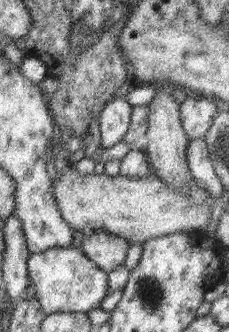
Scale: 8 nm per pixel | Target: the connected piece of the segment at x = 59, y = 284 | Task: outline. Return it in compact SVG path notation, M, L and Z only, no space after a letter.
M53 247L31 254L27 261L30 282L35 287L36 299L48 315L56 312L88 313L98 309L108 295L108 273L84 253L73 247Z

